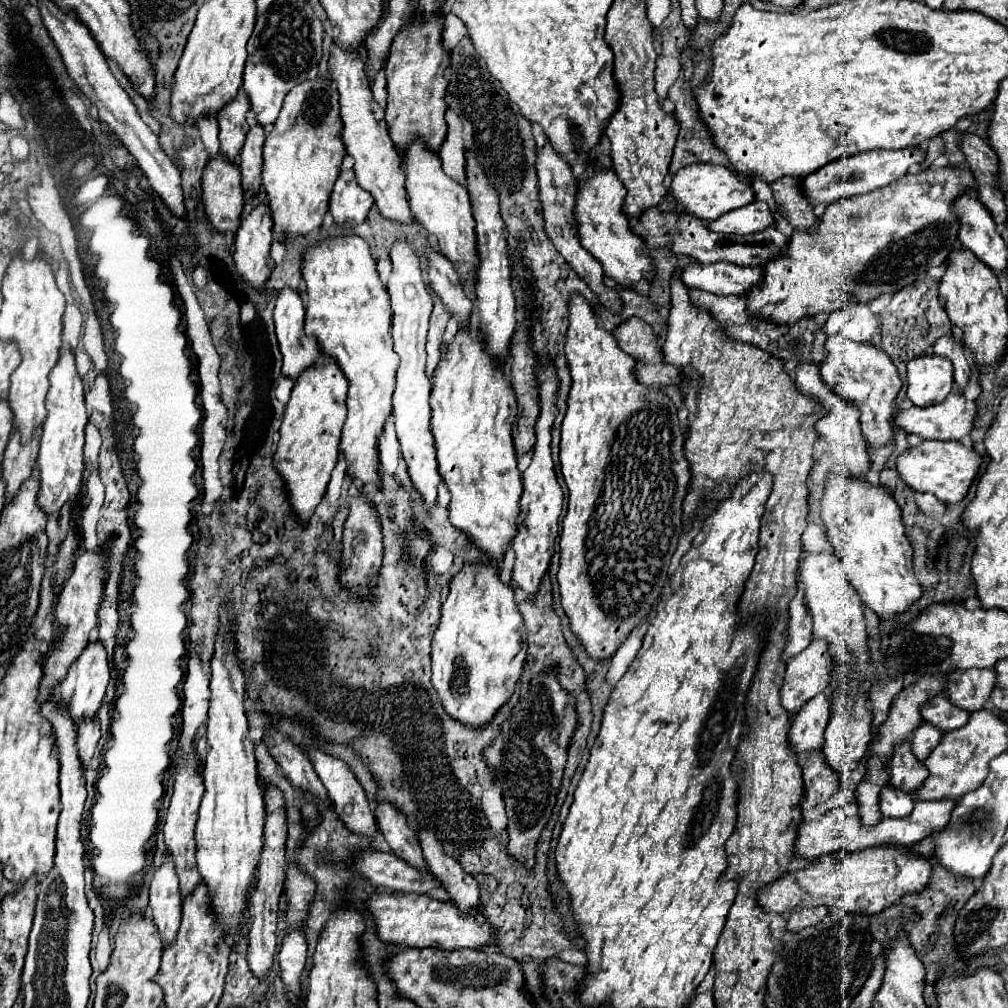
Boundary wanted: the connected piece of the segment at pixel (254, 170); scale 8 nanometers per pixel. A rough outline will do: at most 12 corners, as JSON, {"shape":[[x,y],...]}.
{"shape":[[263,127],[249,129],[239,153],[241,187],[261,191]]}

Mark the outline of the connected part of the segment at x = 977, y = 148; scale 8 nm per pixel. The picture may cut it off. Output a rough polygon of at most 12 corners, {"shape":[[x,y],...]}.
{"shape":[[975,133],[959,149],[977,181],[977,199],[1005,223],[1007,209],[995,187],[997,155]]}

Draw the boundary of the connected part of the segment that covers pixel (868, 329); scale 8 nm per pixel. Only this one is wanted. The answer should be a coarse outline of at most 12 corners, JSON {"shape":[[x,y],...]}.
{"shape":[[847,303],[823,323],[825,335],[841,333],[871,343],[879,319],[865,303]]}

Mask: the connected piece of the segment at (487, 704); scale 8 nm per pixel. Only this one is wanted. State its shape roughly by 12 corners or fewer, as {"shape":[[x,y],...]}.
{"shape":[[463,567],[431,651],[447,715],[483,729],[515,693],[525,627],[493,567]]}

